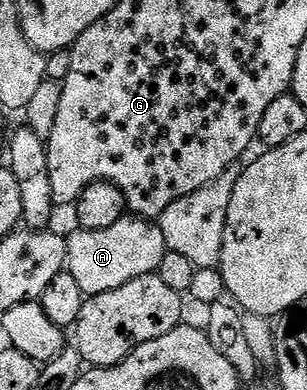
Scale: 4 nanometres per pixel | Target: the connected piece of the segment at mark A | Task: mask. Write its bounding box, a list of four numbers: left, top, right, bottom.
[67,215,167,295]

